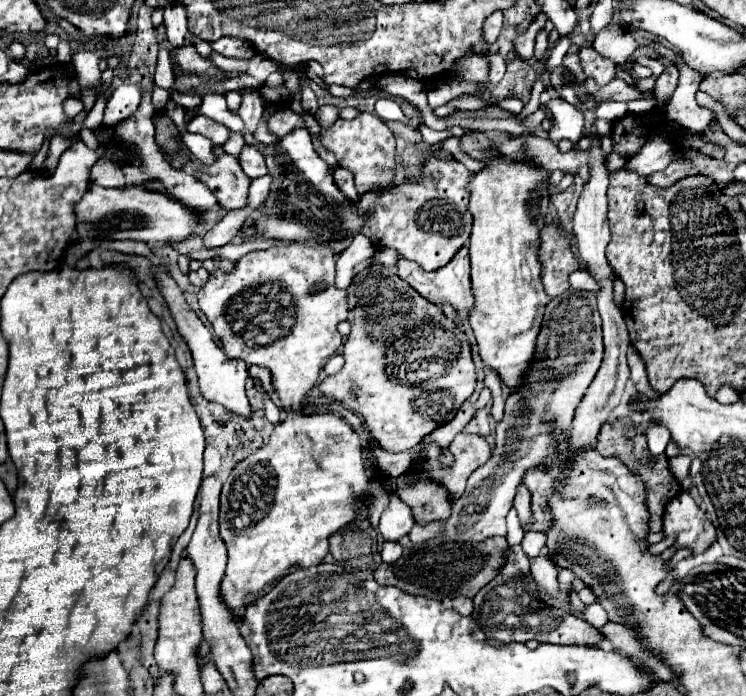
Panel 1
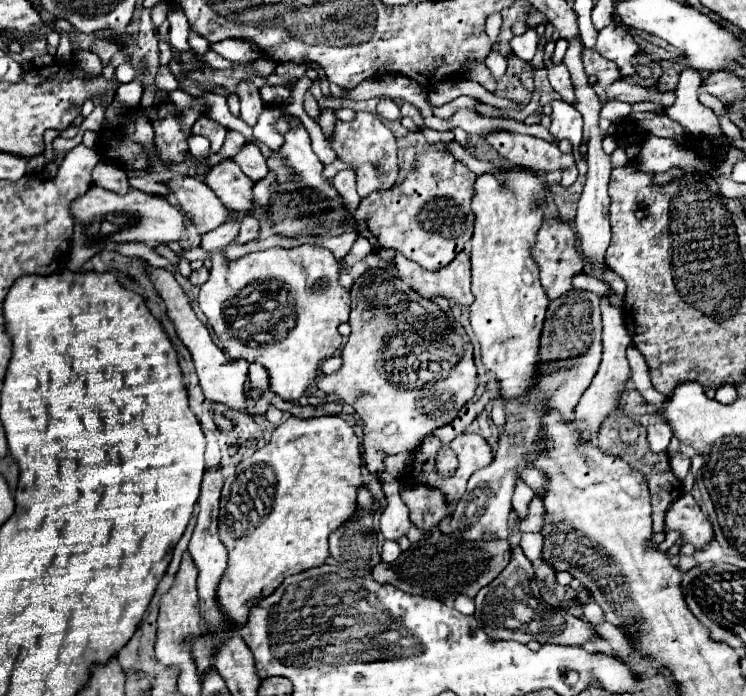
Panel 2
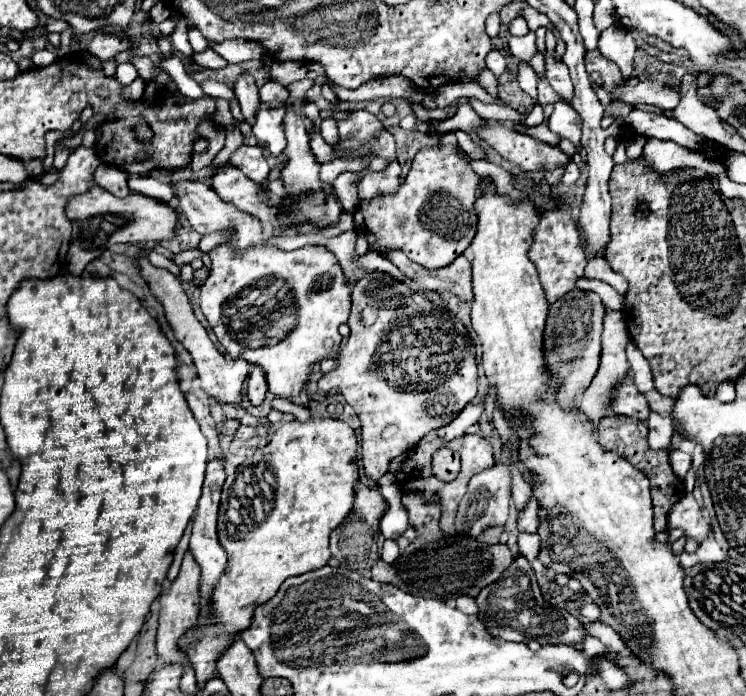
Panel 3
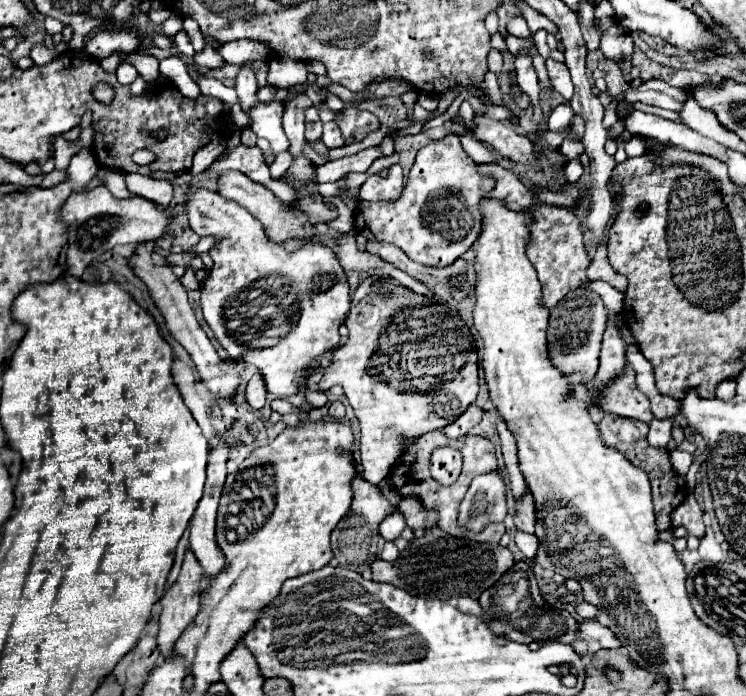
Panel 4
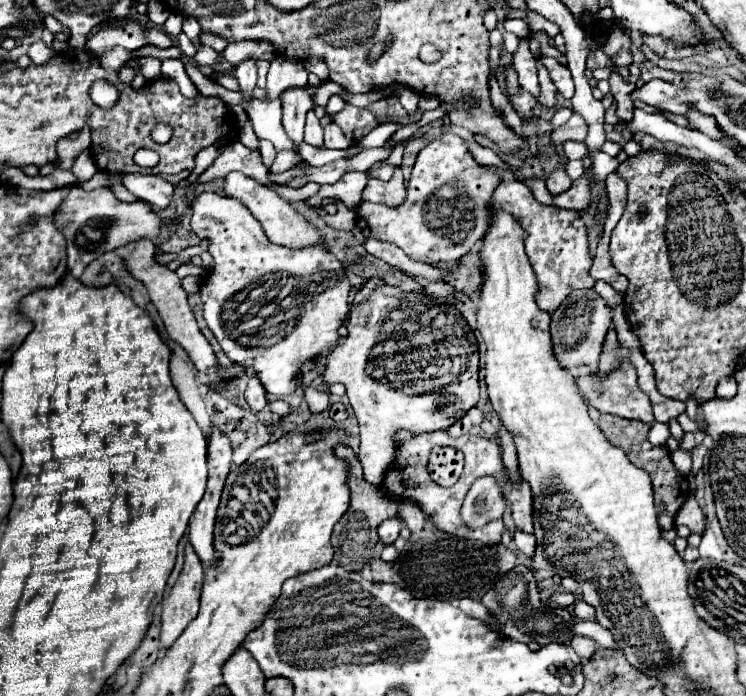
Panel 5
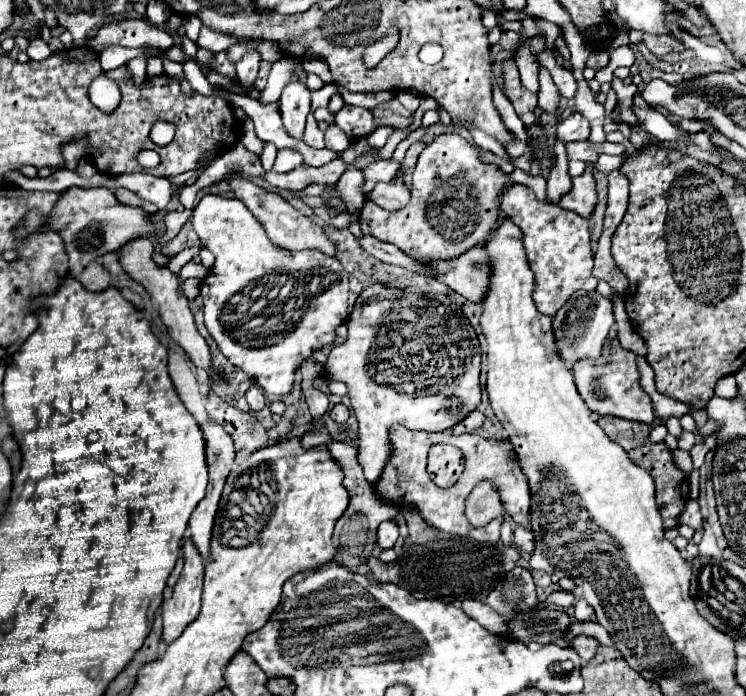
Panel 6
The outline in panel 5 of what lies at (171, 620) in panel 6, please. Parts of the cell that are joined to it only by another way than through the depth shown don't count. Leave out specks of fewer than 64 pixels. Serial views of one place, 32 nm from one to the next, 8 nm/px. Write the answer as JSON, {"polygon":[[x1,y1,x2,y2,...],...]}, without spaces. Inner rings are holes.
{"polygon":[[186,546,184,568,172,586,170,594,162,600,162,626,160,626,160,644,168,650,184,628,196,618,200,606,200,592,204,582,204,568,200,558,192,552,192,546]]}

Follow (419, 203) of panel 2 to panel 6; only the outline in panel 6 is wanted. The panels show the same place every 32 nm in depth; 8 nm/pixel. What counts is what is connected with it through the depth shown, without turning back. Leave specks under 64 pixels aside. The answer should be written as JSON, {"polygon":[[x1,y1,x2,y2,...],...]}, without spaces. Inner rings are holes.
{"polygon":[[442,134,440,138,434,138,418,158,412,174,410,202,402,210,394,212,372,202,364,202,358,212,358,222,364,236,396,244,416,260,454,260,488,238,488,232,494,228,500,212,496,192,500,192,504,184,512,182,532,188,538,200,548,202,544,176,528,176,518,168,510,176,504,176,498,166,480,162,474,146,462,136]]}

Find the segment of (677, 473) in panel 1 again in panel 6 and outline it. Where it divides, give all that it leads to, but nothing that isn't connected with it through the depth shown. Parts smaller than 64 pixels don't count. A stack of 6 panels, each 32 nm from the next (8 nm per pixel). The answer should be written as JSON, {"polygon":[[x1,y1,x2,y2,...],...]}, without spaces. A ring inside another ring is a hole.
{"polygon":[[674,450,674,452,672,452,672,456,674,456,674,464,676,464,682,472,686,472,686,474,690,474,690,472,692,472,692,458,690,458,690,452]]}

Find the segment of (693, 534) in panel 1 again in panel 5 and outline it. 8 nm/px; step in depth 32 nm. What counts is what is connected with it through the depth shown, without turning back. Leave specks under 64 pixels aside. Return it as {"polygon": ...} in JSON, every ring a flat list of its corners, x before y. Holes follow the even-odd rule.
{"polygon":[[692,494,684,502,684,506,676,512,674,524,686,524,692,534,704,534,704,514]]}

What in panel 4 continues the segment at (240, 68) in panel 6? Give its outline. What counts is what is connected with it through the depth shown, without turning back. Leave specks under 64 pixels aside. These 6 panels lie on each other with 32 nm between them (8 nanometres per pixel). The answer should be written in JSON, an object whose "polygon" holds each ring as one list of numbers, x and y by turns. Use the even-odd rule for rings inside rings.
{"polygon":[[242,66,242,70,236,76,236,94,240,100,240,106,246,114,250,114,250,110,254,108,254,104,258,102,258,86,256,86,256,76,248,66]]}

